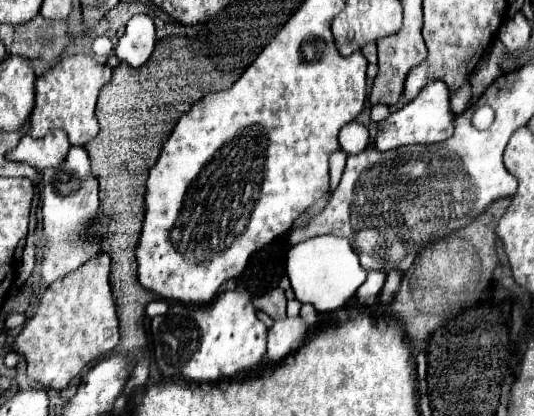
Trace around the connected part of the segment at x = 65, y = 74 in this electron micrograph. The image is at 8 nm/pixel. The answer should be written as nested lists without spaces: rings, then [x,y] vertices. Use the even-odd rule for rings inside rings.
[[[73,55],[61,59],[53,69],[35,81],[35,107],[29,117],[27,133],[43,137],[49,129],[63,129],[71,145],[83,147],[99,133],[95,103],[101,87],[111,79],[111,67],[97,63],[91,55]]]

